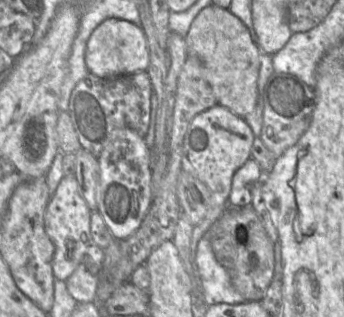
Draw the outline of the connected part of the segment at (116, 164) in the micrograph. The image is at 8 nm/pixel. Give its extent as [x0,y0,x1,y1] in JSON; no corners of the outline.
[97,128,152,240]

